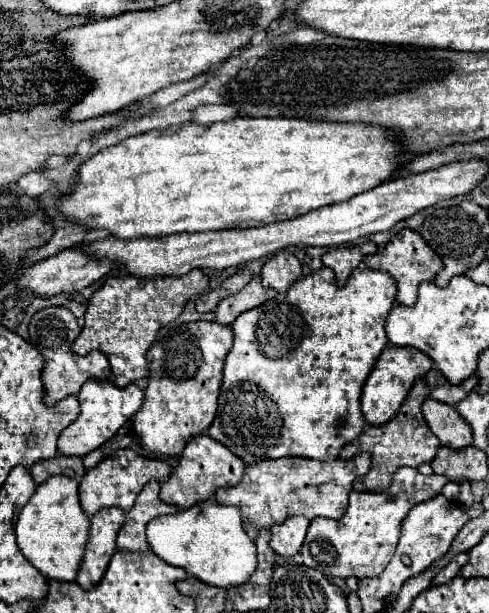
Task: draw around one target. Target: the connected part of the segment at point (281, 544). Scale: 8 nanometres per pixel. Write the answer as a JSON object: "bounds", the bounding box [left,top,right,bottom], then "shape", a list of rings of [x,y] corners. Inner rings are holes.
{"bounds":[270,517,310,557],"shape":[[[292,517],[290,521],[284,521],[282,525],[274,525],[274,529],[270,529],[272,533],[272,549],[274,553],[282,555],[282,557],[292,557],[300,551],[306,531],[308,531],[310,521],[306,517]]]}

